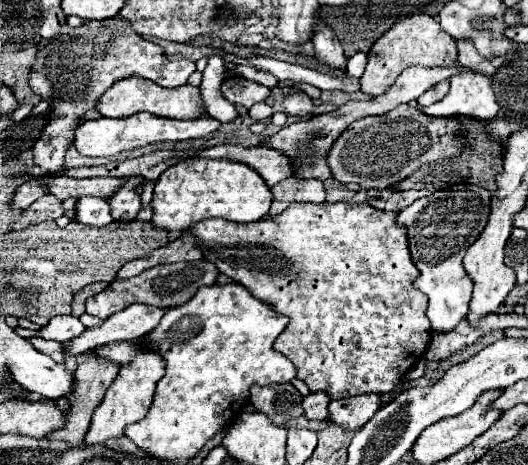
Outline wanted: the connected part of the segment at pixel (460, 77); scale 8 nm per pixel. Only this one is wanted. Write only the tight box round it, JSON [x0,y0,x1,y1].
[423,72,499,120]

